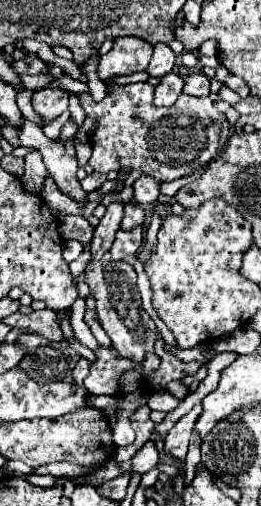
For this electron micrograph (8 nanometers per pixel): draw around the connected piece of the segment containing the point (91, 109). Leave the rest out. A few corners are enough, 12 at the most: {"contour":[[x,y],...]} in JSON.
{"contour":[[149,83],[79,93],[95,173],[165,183],[223,155],[209,97],[153,107]]}

